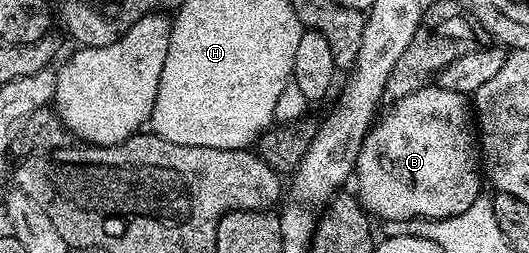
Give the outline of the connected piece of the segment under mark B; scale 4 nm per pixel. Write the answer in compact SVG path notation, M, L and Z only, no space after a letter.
M426 85L415 93L396 100L390 107L393 108L386 115L384 112L374 122L370 128L368 137L366 137L359 149L359 157L357 158L357 166L355 168L355 183L357 179L355 194L361 200L361 206L365 208L370 216L376 217L378 215L381 221L391 223L395 221L407 221L408 219L446 219L447 217L455 217L459 213L471 209L473 202L483 193L483 187L481 187L481 179L483 183L483 163L479 158L479 135L475 130L475 119L471 114L470 100L451 89L443 89L436 85Z

